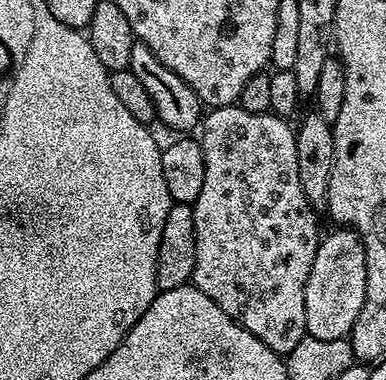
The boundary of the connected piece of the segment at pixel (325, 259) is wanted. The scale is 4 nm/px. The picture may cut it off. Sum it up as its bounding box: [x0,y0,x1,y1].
[305,227,367,339]

